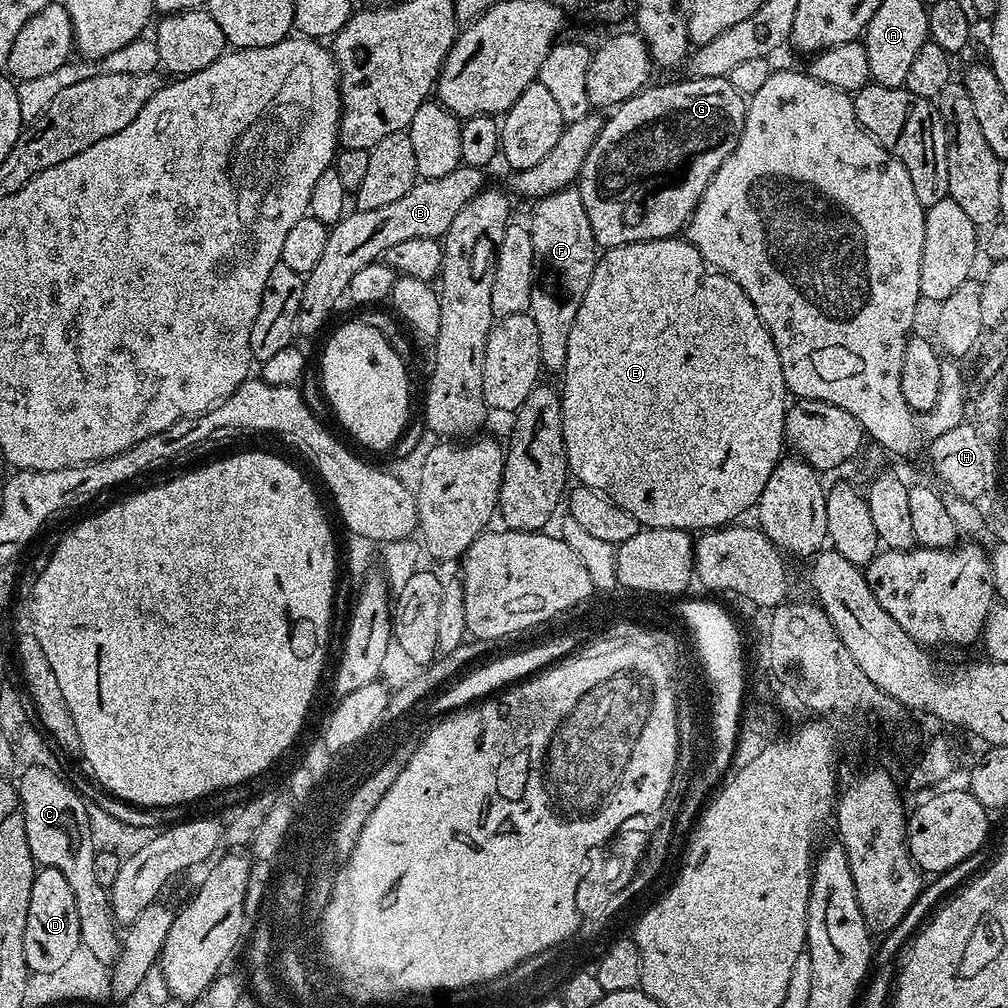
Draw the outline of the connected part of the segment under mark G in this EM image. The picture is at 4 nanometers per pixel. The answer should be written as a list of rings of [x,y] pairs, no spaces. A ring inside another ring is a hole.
[[[698,76],[687,79],[680,80],[677,84],[660,84],[657,88],[652,88],[653,86],[645,87],[644,91],[639,92],[637,96],[632,96],[619,105],[609,115],[613,115],[609,120],[605,119],[601,123],[600,133],[586,158],[584,169],[581,170],[578,181],[582,206],[586,206],[586,218],[590,218],[590,230],[601,249],[617,248],[623,244],[637,244],[643,240],[667,240],[683,233],[687,229],[688,222],[691,220],[704,191],[710,186],[716,171],[720,169],[728,156],[736,149],[736,143],[740,141],[740,135],[744,129],[746,114],[748,113],[746,97],[738,90],[734,90],[734,86],[728,81],[727,76],[715,76],[714,78]]]

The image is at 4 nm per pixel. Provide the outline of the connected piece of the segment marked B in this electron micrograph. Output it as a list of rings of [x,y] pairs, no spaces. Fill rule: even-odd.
[[[455,168],[450,174],[442,174],[442,178],[433,180],[417,179],[398,202],[390,202],[390,206],[381,206],[379,210],[352,210],[343,220],[331,225],[326,247],[318,258],[314,270],[304,276],[302,286],[302,306],[298,306],[296,332],[299,335],[312,336],[324,328],[324,323],[332,316],[336,303],[345,299],[350,278],[362,266],[375,264],[384,255],[384,251],[398,242],[406,242],[409,238],[442,238],[446,230],[450,230],[450,222],[454,222],[454,214],[466,206],[486,187],[485,173],[478,168]]]

